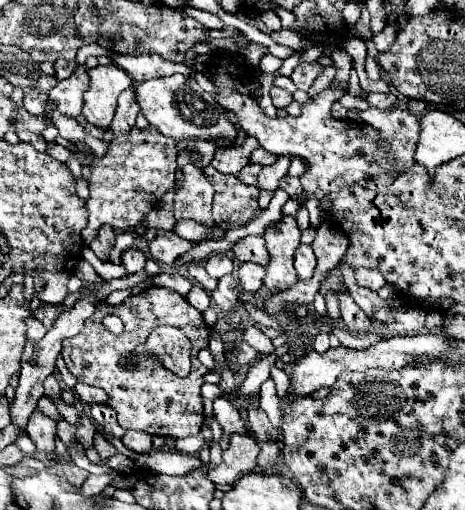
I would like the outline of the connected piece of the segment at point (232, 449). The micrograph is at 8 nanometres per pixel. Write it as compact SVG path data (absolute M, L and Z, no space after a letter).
M232 435L232 443L226 451L222 451L222 463L210 467L206 477L216 485L236 483L238 477L254 471L256 457L260 449L250 435Z

